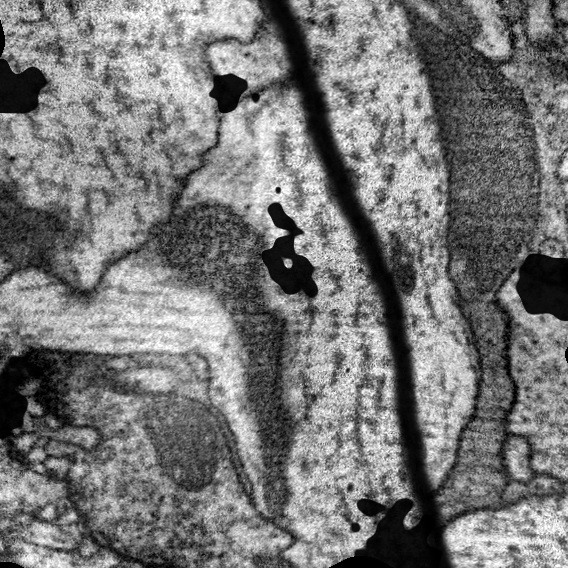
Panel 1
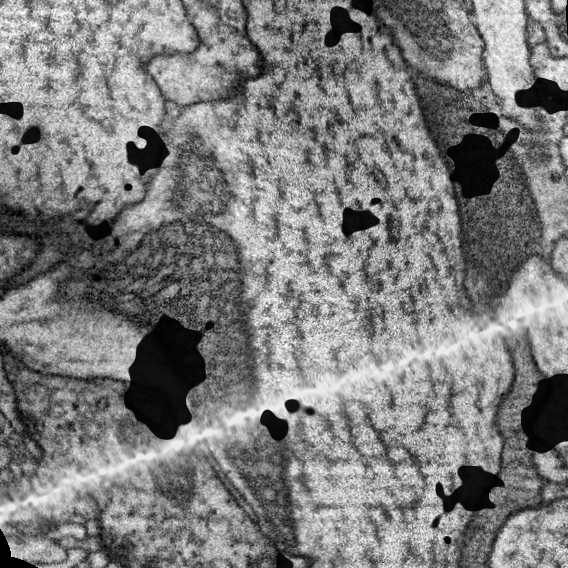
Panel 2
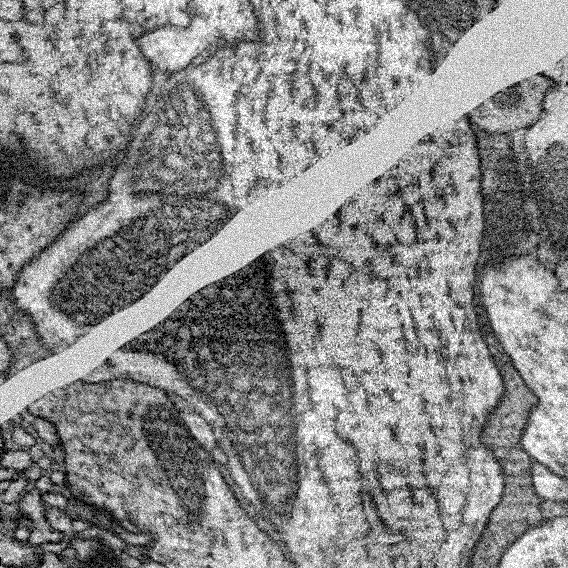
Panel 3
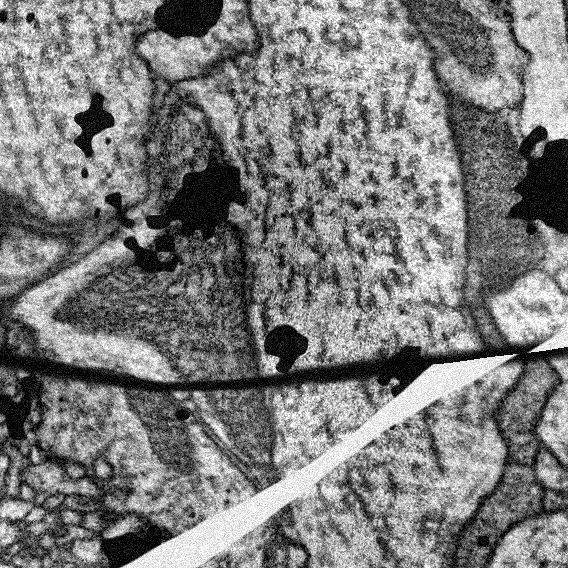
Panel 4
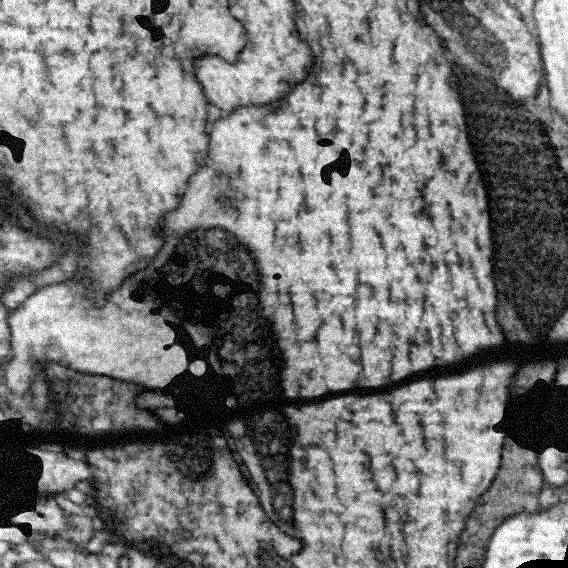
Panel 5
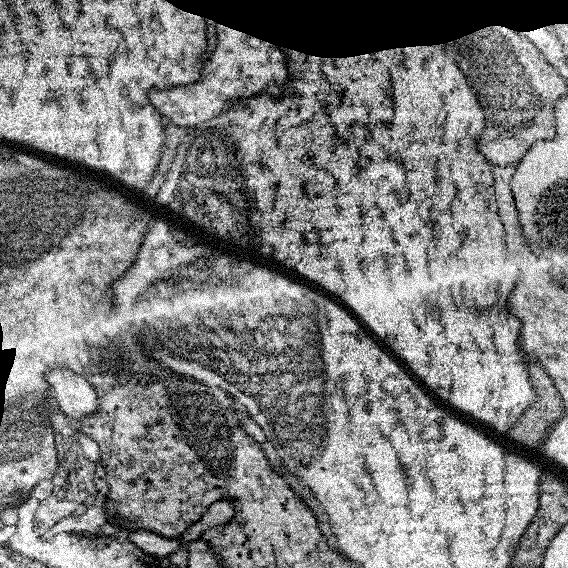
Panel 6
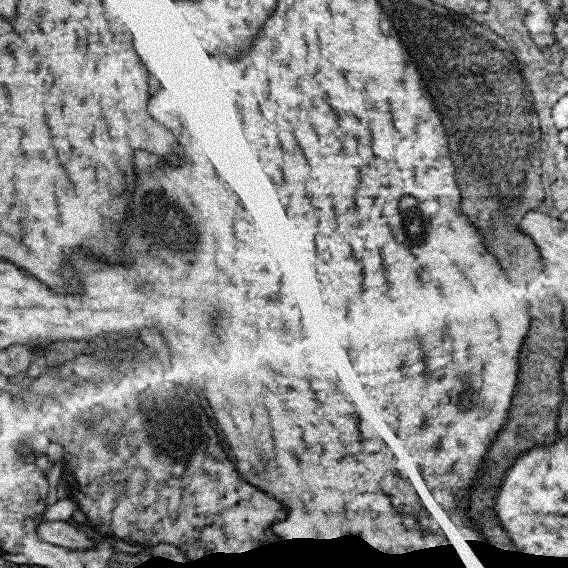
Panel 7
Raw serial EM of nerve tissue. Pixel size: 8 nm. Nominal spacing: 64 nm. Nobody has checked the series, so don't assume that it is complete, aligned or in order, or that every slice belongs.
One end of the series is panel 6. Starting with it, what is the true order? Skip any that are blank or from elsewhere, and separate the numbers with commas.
6, 3, 4, 2, 5, 1, 7

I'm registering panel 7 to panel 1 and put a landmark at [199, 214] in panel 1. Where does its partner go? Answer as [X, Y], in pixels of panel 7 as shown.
[147, 194]

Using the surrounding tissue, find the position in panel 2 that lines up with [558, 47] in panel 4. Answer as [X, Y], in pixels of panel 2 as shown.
[519, 36]

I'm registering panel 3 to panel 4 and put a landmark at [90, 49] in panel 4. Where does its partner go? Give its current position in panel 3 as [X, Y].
[99, 51]

